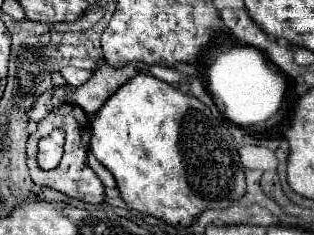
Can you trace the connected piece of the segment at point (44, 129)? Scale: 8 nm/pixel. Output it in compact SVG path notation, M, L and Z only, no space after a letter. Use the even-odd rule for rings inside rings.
M65 103L65 105L57 107L57 109L53 109L39 123L37 133L33 133L29 137L29 143L27 143L27 165L29 165L29 171L31 171L31 179L37 185L43 185L43 187L61 191L61 193L65 193L65 195L69 195L73 199L81 199L81 201L91 203L91 205L101 205L103 199L105 199L105 187L99 181L99 177L93 173L93 169L87 165L87 151L85 151L85 145L87 145L87 139L85 139L87 137L87 129L85 129L85 125L87 125L87 115L77 105L67 105ZM57 127L65 131L65 153L63 153L63 159L61 159L59 167L51 169L51 171L43 171L37 165L37 143L39 143L39 139L43 139L45 135L49 135Z

